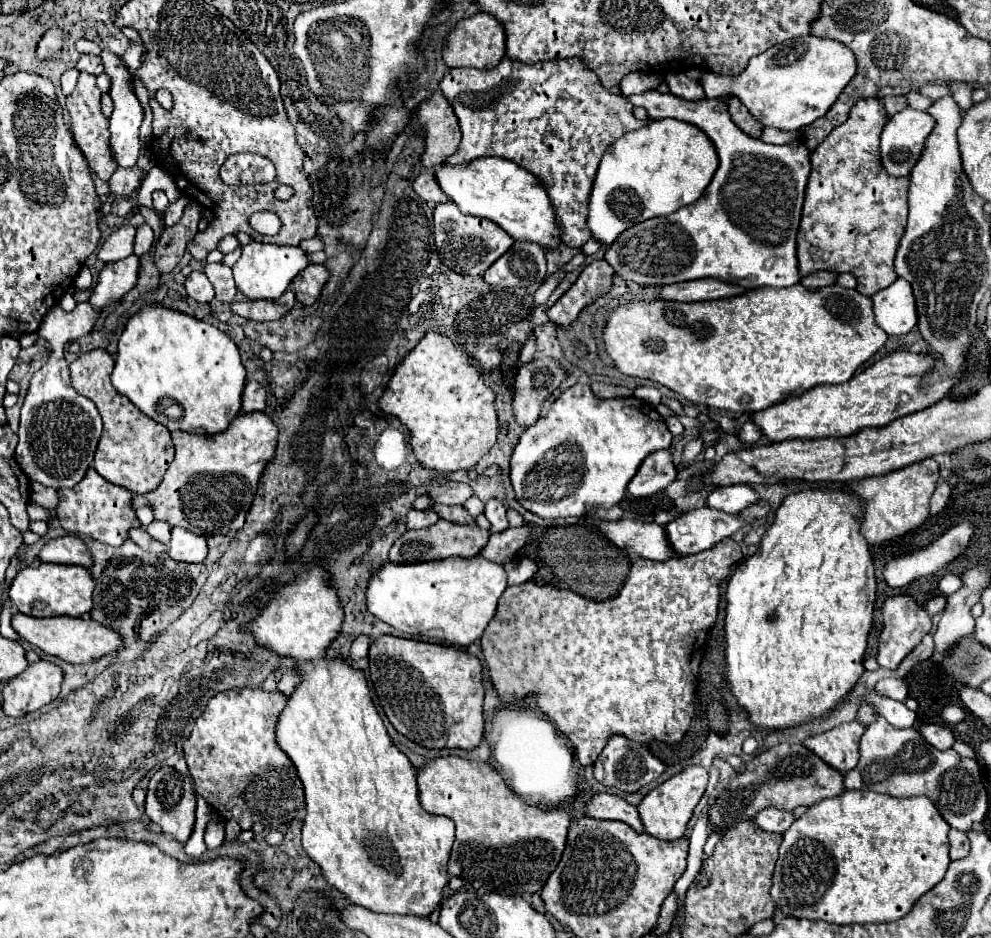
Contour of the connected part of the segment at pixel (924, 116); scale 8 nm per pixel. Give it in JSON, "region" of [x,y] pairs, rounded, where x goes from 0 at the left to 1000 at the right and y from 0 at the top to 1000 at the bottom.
{"region":[[[913,115],[899,124],[889,141],[891,181],[903,190],[917,188],[939,136],[941,126],[935,119]]]}

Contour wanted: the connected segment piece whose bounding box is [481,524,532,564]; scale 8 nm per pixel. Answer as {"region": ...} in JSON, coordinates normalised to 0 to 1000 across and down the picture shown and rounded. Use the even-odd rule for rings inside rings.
{"region":[[[531,559],[528,563],[512,563],[510,567],[504,569],[495,569],[493,580],[487,584],[485,593],[489,593],[491,597],[510,601],[514,599],[524,584],[528,584],[528,580],[533,578],[537,565]]]}

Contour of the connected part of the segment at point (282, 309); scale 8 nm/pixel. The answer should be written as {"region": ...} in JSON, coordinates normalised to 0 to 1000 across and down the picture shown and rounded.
{"region":[[[290,309],[280,320],[237,322],[233,326],[233,330],[239,337],[247,337],[247,339],[259,341],[259,343],[269,343],[269,341],[280,341],[280,339],[288,337],[288,333],[292,333],[296,328],[296,324],[298,324],[298,313],[296,313],[296,309]]]}

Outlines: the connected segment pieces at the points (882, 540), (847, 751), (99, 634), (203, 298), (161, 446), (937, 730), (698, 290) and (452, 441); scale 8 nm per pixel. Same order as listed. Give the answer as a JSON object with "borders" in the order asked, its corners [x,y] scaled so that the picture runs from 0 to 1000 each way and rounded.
{"borders":[[[[941,488],[929,490],[909,501],[901,501],[893,507],[859,514],[859,522],[863,522],[873,533],[873,552],[869,559],[869,569],[877,578],[877,582],[883,584],[893,582],[929,563],[937,552],[937,533],[946,520],[946,514],[948,514],[948,495]]],[[[857,770],[816,785],[810,789],[810,793],[841,819],[857,823],[867,810],[867,789],[871,780],[873,776],[867,770]]],[[[15,655],[11,661],[15,674],[31,684],[33,689],[41,691],[47,697],[53,697],[72,708],[90,708],[98,706],[104,699],[124,691],[124,678],[112,667],[100,665],[94,659],[74,659],[74,657],[55,657],[55,659],[33,659],[25,655]]],[[[193,290],[189,294],[187,309],[189,309],[189,316],[195,318],[197,322],[213,322],[215,320],[215,305],[205,290]]],[[[96,371],[92,375],[82,377],[72,386],[72,412],[94,426],[104,446],[104,465],[100,469],[94,499],[112,516],[118,516],[134,527],[144,527],[162,514],[169,497],[175,490],[175,473],[171,458],[146,443],[138,437],[130,426],[126,426],[112,409],[114,382],[104,373]]],[[[933,772],[933,774],[927,774],[927,780],[931,783],[931,787],[943,795],[946,800],[958,800],[964,791],[962,787],[962,780],[954,774],[948,774],[948,772]]],[[[699,299],[691,303],[669,305],[661,320],[681,320],[681,322],[707,322],[721,318],[736,318],[750,313],[752,307],[740,307],[740,303],[728,303],[726,299]]],[[[431,356],[425,367],[421,367],[419,375],[415,375],[407,388],[401,390],[401,397],[397,399],[397,407],[393,407],[393,414],[382,426],[382,433],[386,439],[401,443],[415,461],[415,475],[419,480],[421,490],[435,499],[435,501],[463,501],[463,499],[475,499],[479,497],[485,486],[499,473],[502,469],[502,441],[497,435],[499,422],[495,414],[485,405],[483,394],[479,392],[477,384],[467,375],[467,371],[457,369],[455,362],[451,362],[445,356]]]]}

